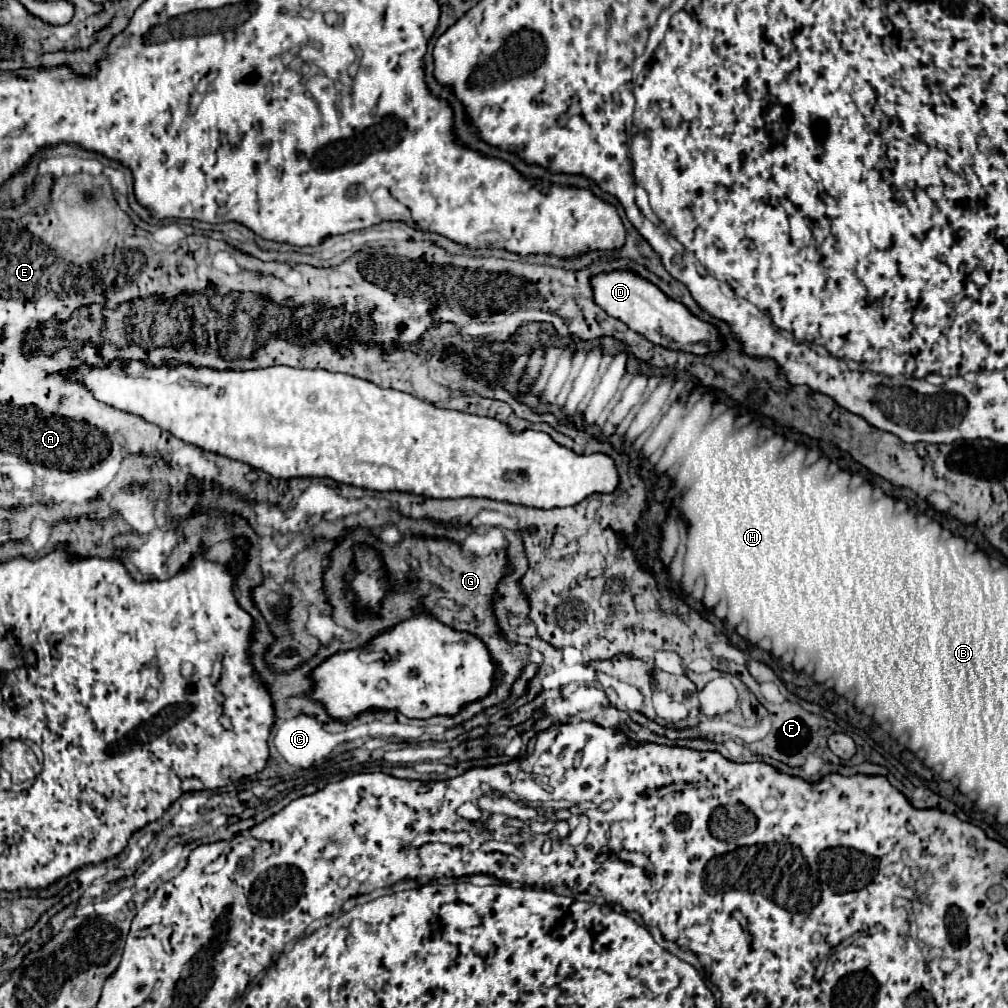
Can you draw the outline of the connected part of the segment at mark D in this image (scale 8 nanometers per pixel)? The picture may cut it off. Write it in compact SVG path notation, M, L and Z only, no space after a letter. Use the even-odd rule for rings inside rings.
M615 269L609 273L599 273L591 277L591 289L595 303L611 317L621 319L629 329L637 331L645 339L665 349L689 351L695 355L719 353L723 349L723 339L719 329L697 315L693 315L683 303L667 297L657 285L643 279L629 269Z

